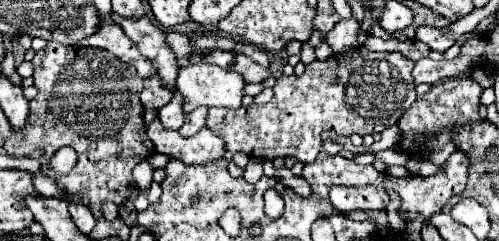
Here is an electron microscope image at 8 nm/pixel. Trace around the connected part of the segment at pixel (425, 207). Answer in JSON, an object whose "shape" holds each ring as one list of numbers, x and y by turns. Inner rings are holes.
{"shape":[[455,151,451,153,451,157,445,161,445,165,441,167,441,171,433,177,421,177,421,175,407,175,407,177,391,177,391,175,385,175,385,173,379,173,373,177,373,185,381,185,385,189,393,189,395,193,399,193,401,197,401,207,399,207,399,213,411,213,409,217,417,217,417,215,423,215,425,221,429,221,435,213,441,213,443,205,453,197,453,195,459,195,463,193,465,185,467,185,467,159,465,159,465,153,461,151]]}

